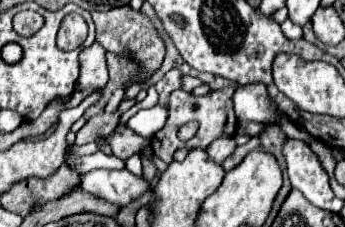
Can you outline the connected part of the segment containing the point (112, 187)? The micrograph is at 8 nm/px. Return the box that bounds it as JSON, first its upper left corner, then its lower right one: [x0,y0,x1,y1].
[80,170,148,206]

